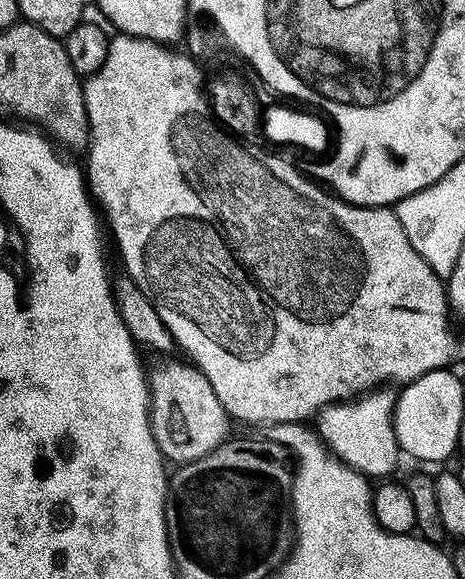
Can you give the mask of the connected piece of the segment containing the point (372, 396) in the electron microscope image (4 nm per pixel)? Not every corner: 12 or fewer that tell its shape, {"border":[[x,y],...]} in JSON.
{"border":[[377,388],[318,413],[318,437],[366,477],[401,457],[397,396]]}

